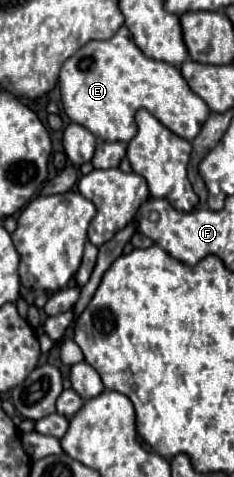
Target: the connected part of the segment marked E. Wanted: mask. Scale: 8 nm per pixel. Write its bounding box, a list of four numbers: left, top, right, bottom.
[59,27,209,141]

